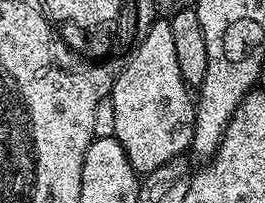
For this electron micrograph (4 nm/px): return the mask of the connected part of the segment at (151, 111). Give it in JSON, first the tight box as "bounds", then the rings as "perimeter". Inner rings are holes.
{"bounds":[108,18,195,174],"perimeter":[[[158,18],[154,25],[137,41],[136,47],[129,53],[126,68],[119,71],[114,89],[110,91],[108,99],[116,110],[116,126],[114,127],[114,139],[120,142],[120,146],[126,151],[130,165],[139,174],[145,174],[156,170],[160,166],[169,164],[171,160],[177,160],[182,152],[191,147],[194,142],[194,110],[195,97],[192,95],[191,85],[184,82],[180,74],[180,66],[176,62],[176,46],[172,39],[172,26],[169,19]]]}

